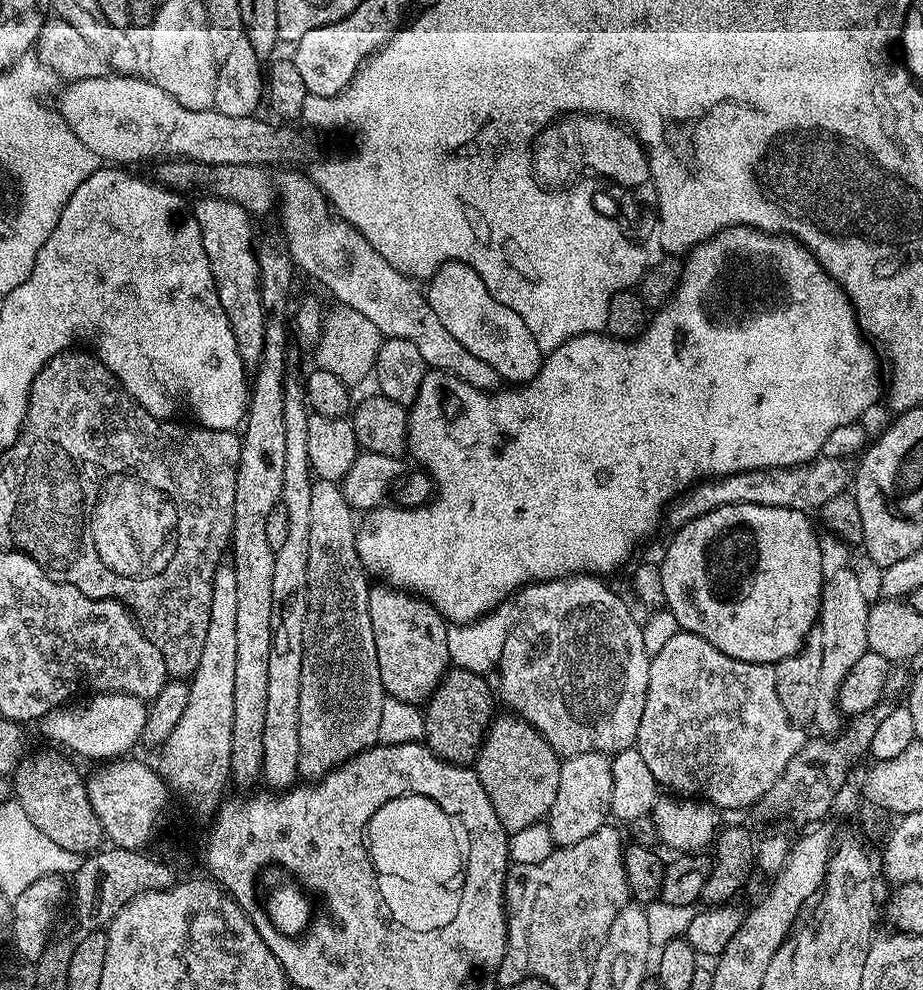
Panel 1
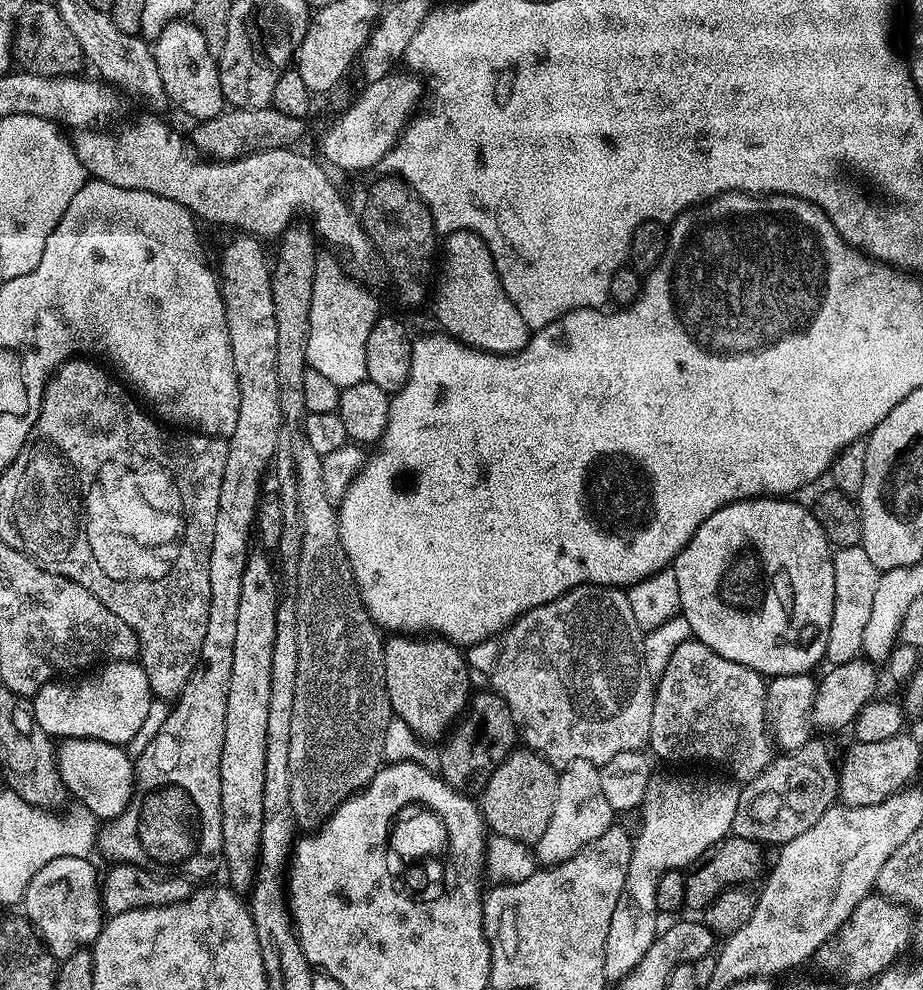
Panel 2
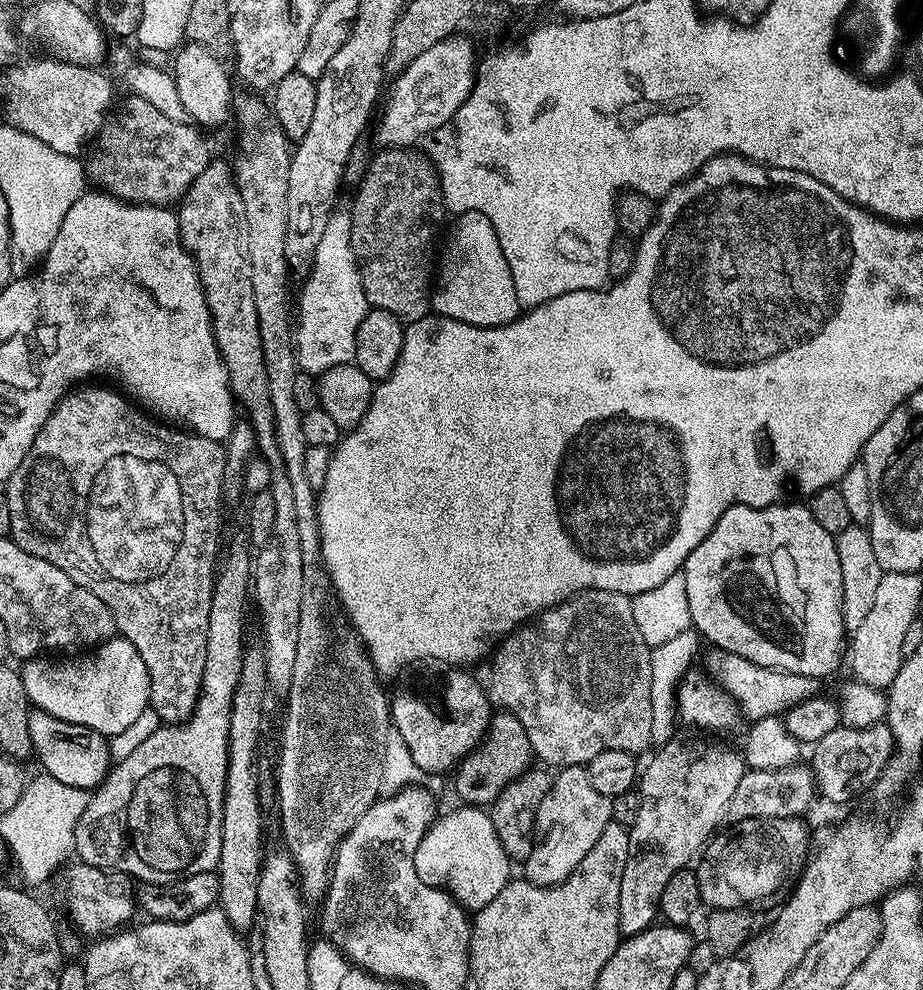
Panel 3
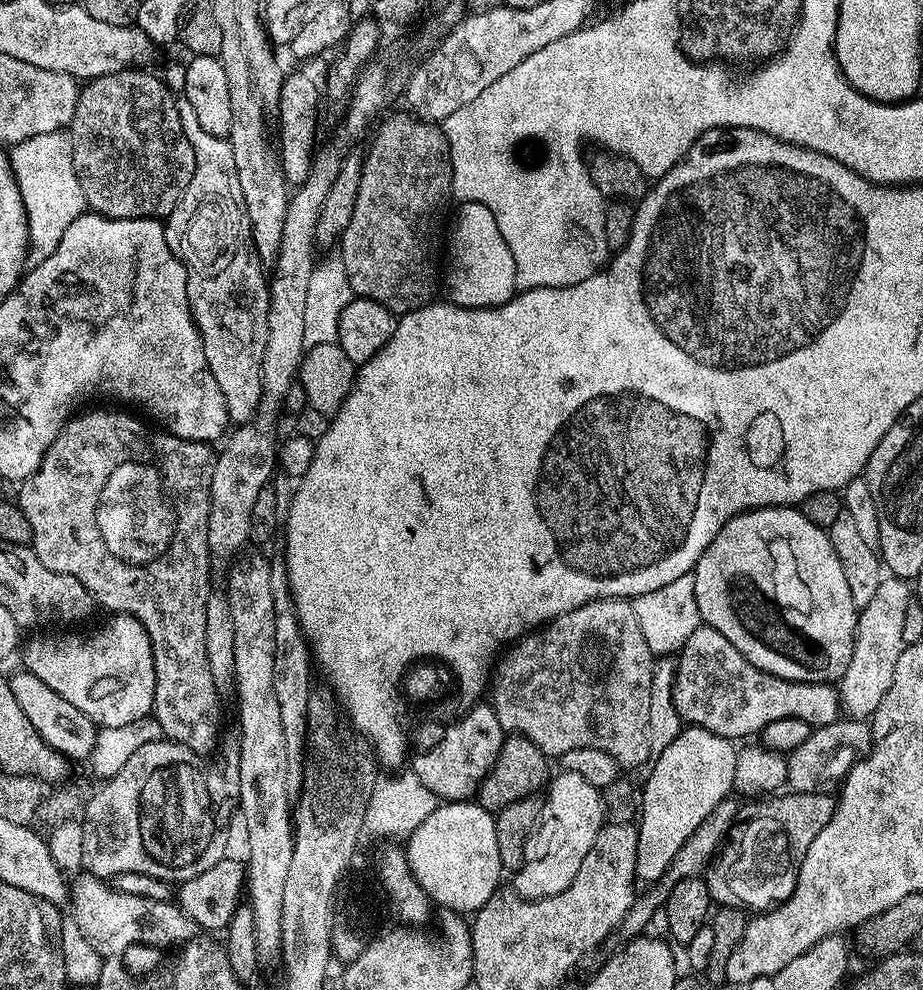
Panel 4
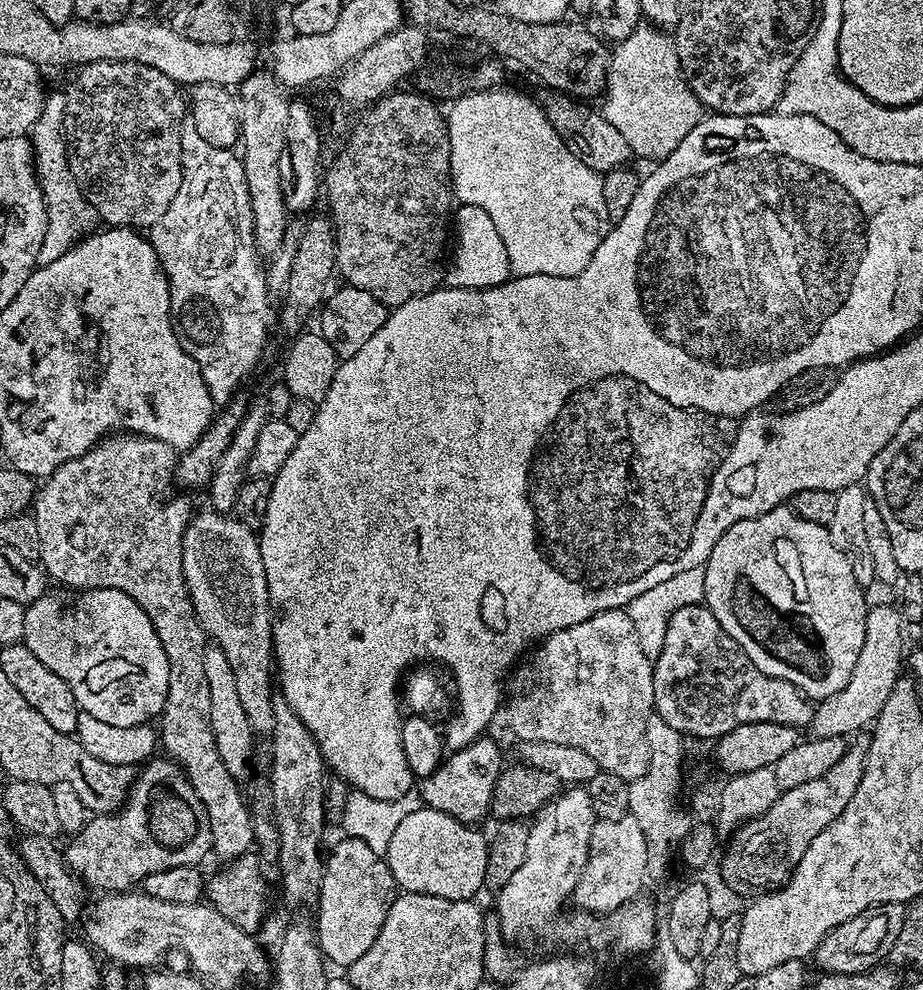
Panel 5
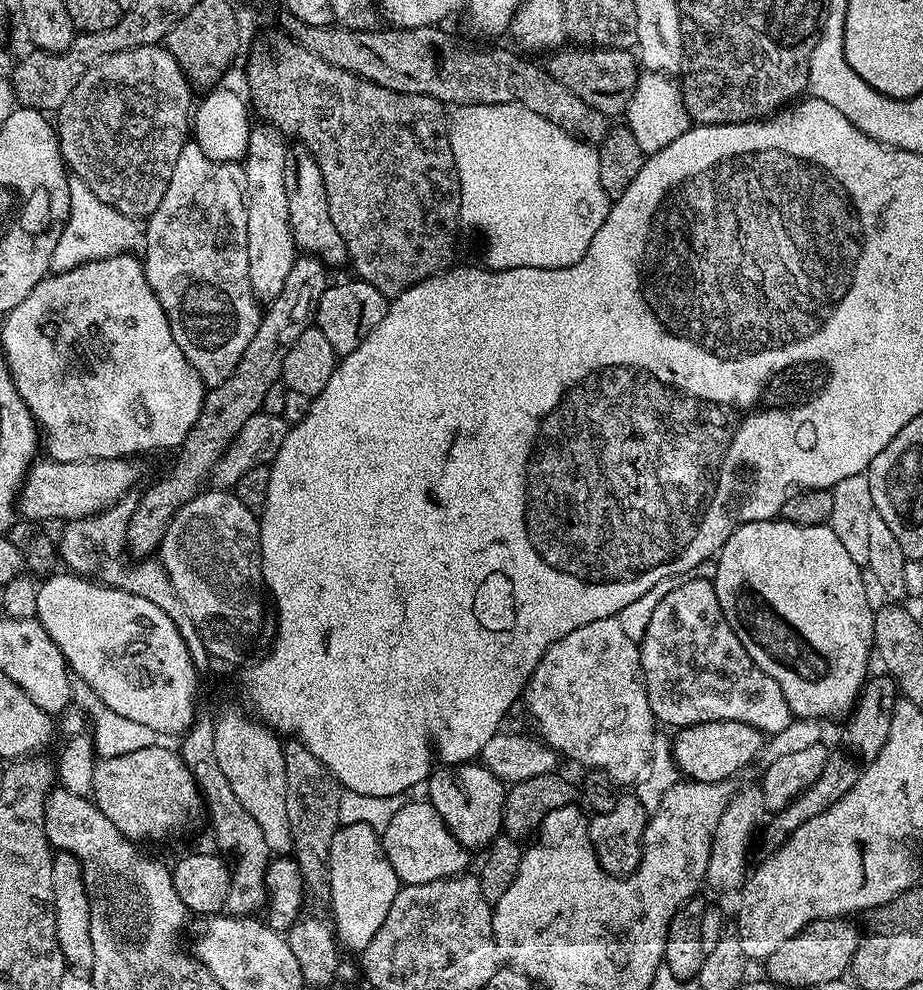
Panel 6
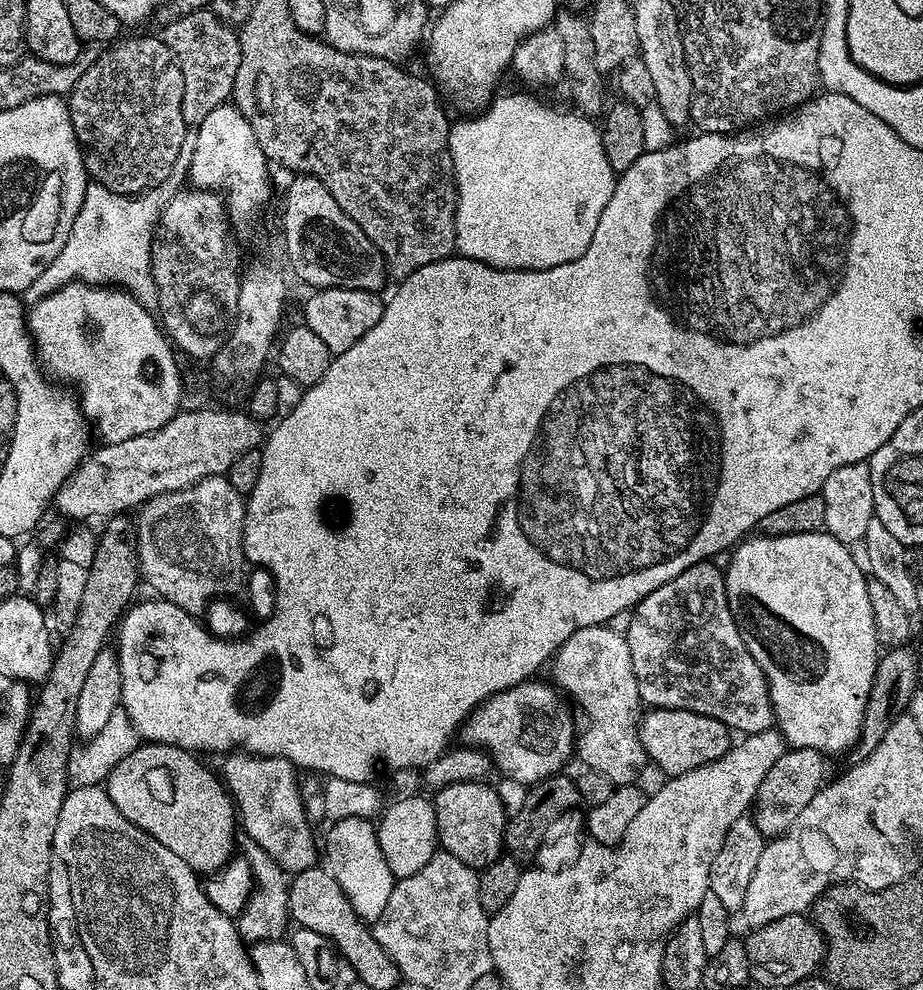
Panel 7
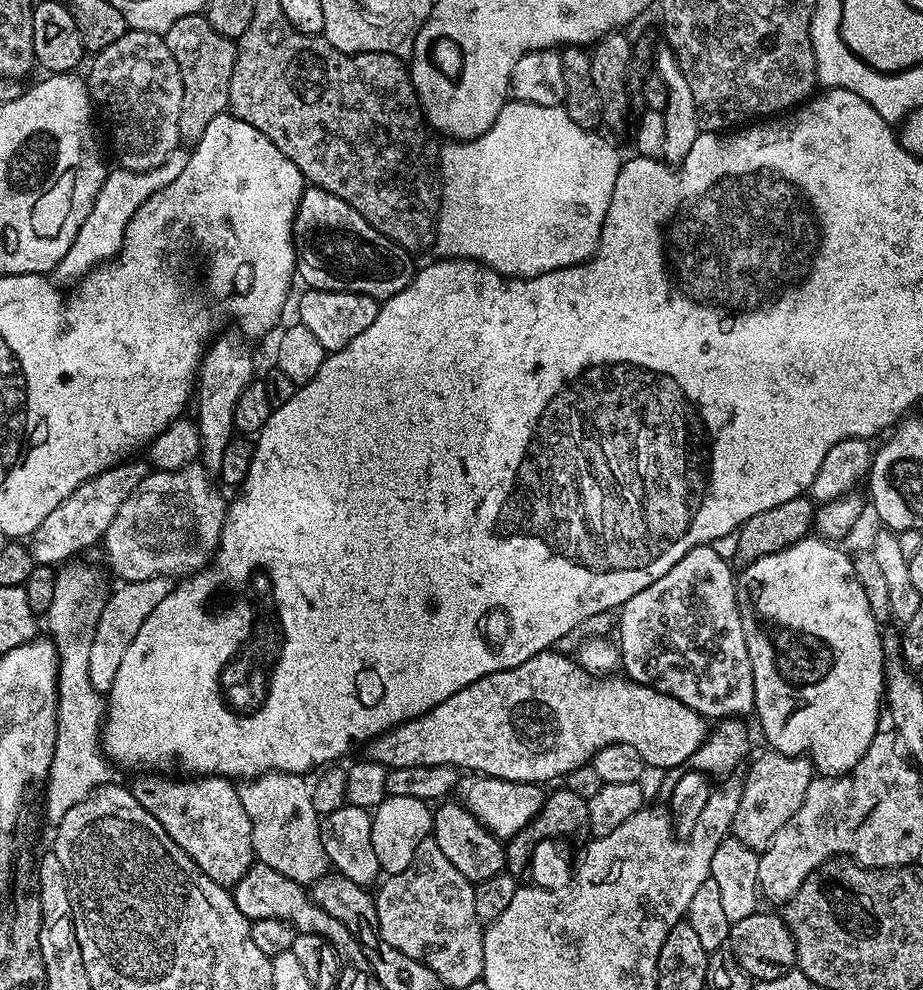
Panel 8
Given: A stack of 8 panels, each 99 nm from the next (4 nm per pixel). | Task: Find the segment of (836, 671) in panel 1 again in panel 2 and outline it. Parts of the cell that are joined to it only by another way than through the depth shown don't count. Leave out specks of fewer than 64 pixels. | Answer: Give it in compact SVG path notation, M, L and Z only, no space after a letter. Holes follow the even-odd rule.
M859 544L836 548L832 553L834 562L834 608L830 618L830 634L828 635L828 645L826 646L826 660L829 665L841 664L857 659L862 652L862 633L866 631L866 621L870 619L870 609L874 606L874 589L878 587L880 569L870 562L866 550Z

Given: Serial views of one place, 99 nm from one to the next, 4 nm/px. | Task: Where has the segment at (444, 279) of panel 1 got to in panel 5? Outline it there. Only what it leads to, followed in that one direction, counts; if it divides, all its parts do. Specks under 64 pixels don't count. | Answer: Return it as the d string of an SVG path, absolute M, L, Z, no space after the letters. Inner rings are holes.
M460 204L454 212L454 247L446 264L447 287L493 288L510 279L513 272L510 258L506 258L506 242L502 242L502 236L494 230L490 214L478 206Z

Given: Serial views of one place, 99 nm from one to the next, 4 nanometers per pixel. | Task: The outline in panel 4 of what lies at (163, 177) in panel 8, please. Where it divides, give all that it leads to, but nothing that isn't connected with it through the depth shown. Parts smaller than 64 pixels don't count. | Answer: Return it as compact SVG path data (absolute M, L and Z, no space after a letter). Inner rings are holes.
M61 130L26 138L11 145L10 159L28 219L26 264L28 268L37 268L58 250L58 242L62 242L62 234L66 234L70 222L86 212L82 187L72 161L69 133Z

